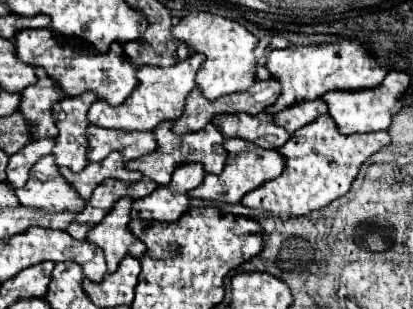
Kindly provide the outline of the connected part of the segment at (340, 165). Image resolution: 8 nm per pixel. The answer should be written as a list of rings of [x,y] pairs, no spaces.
[[[328,115],[318,117],[310,125],[298,129],[282,149],[278,149],[286,157],[286,167],[280,177],[262,183],[258,189],[250,191],[242,203],[252,209],[260,209],[278,217],[302,217],[314,209],[322,209],[334,199],[348,193],[360,165],[390,145],[388,131],[374,131],[366,135],[342,135],[334,125],[334,119]]]

